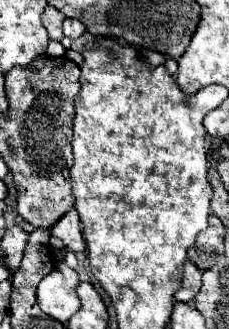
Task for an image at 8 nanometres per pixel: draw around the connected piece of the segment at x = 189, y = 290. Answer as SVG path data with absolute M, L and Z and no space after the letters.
M187 261L183 267L183 285L175 293L175 299L183 303L191 303L199 289L201 289L201 271L191 261Z

